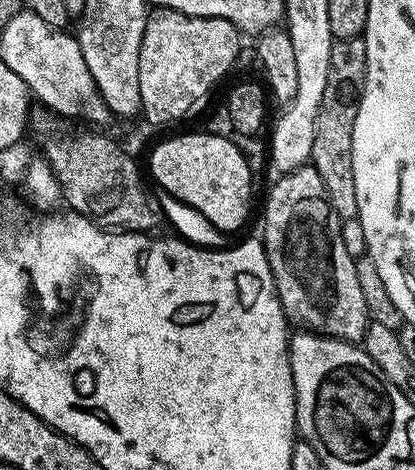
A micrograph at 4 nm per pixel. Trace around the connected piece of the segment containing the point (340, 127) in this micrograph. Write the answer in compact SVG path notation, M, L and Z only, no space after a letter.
M364 38L339 39L331 45L331 69L327 73L327 89L319 101L319 117L315 117L315 145L311 145L311 165L323 177L329 204L338 219L356 219L359 197L355 197L355 173L351 165L351 145L355 117L359 113L361 92L365 89L367 49Z

